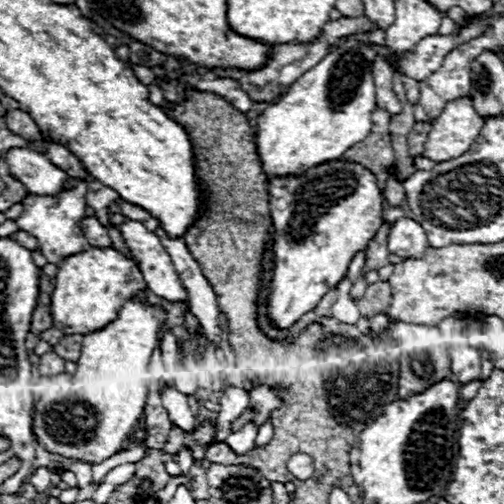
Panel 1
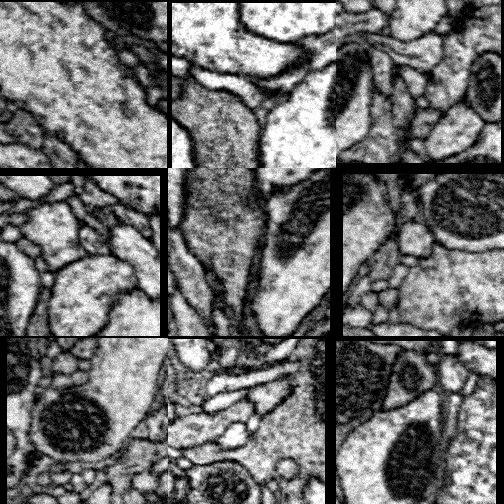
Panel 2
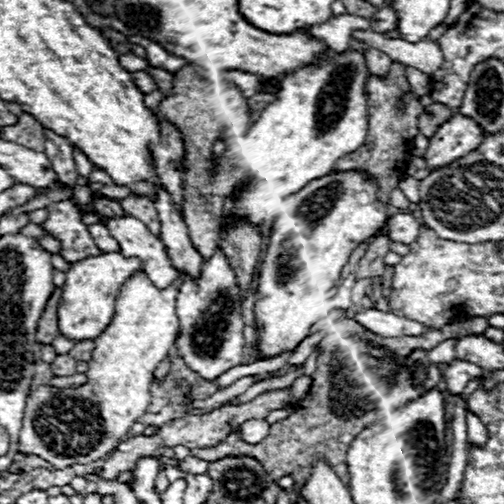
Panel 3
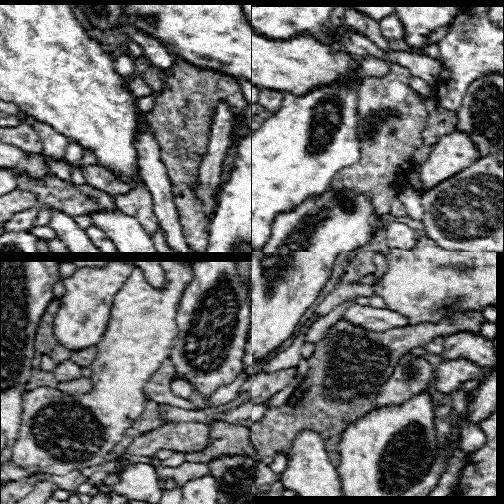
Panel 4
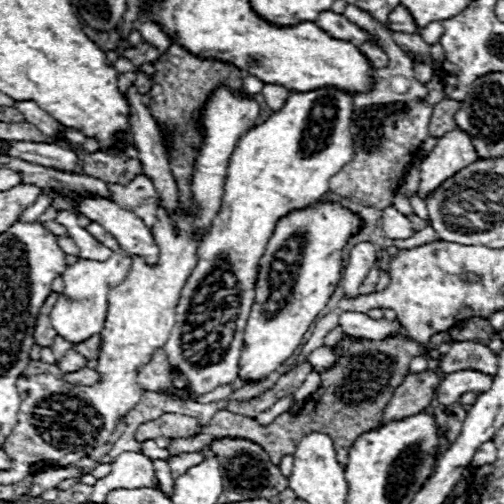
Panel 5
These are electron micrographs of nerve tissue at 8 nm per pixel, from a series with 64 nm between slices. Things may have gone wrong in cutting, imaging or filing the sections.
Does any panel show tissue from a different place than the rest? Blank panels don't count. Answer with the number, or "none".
none

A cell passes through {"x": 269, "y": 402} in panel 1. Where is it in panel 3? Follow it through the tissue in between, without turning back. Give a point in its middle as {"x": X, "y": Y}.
{"x": 302, "y": 385}

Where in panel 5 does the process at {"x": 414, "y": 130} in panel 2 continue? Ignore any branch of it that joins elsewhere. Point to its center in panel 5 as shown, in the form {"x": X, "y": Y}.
{"x": 443, "y": 118}

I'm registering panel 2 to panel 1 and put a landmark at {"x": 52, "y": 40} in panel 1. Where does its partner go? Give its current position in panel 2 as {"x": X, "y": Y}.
{"x": 56, "y": 41}

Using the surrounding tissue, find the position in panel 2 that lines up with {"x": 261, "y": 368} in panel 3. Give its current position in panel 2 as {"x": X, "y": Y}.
{"x": 248, "y": 368}

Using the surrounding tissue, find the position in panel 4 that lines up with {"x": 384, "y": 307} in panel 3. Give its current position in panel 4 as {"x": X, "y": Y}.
{"x": 378, "y": 301}

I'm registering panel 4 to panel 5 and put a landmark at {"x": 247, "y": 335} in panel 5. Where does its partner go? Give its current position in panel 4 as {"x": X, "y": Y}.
{"x": 247, "y": 344}

